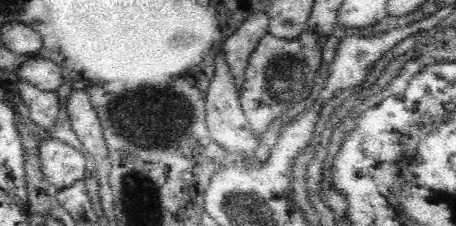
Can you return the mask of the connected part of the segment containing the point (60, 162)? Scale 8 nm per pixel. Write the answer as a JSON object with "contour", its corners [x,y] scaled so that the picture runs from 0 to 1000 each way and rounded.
{"contour":[[[125,611],[88,619],[83,695],[92,770],[125,836],[149,832],[184,788],[189,699],[175,664]]]}

